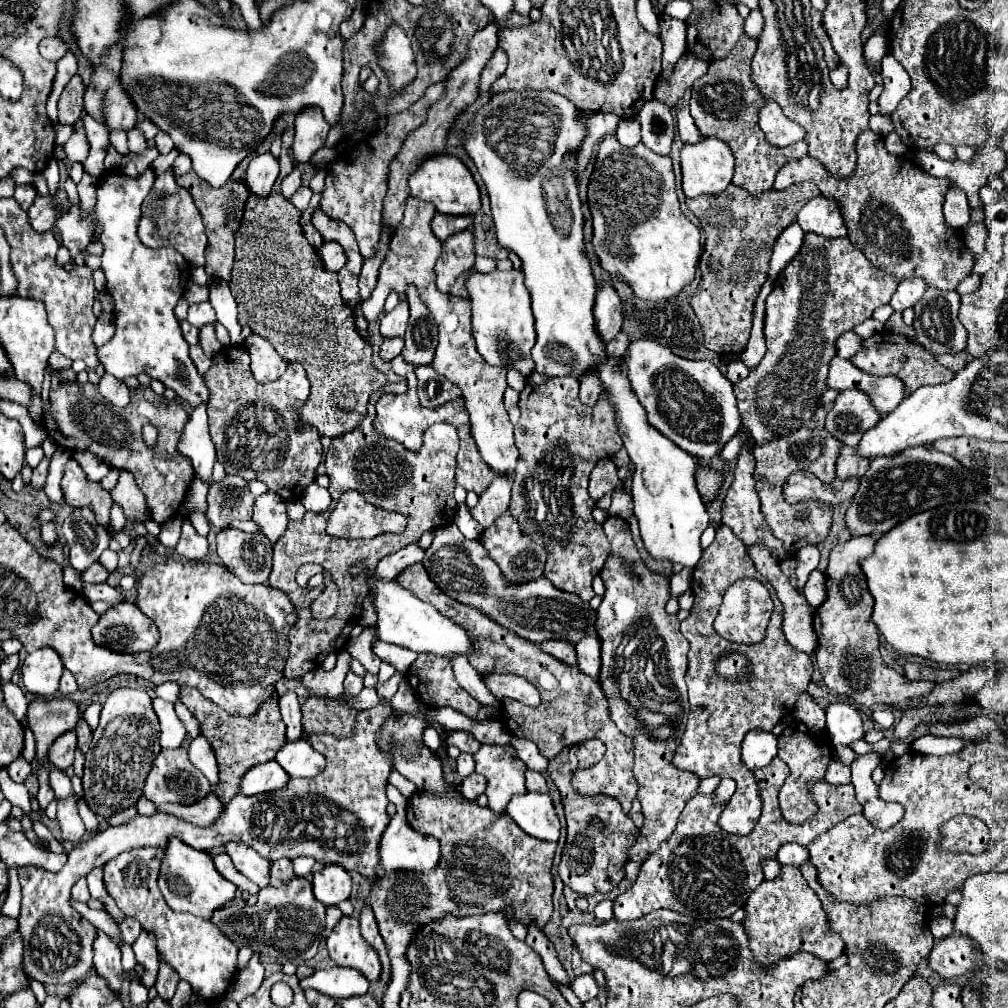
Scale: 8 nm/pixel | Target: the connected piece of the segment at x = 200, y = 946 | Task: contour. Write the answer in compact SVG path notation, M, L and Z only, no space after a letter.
M142 847L120 853L104 865L104 887L126 917L140 921L144 931L156 935L158 957L164 959L182 981L188 981L196 995L212 1003L224 997L238 973L238 947L212 921L198 919L190 913L178 915L166 905L156 883L164 853L164 847Z

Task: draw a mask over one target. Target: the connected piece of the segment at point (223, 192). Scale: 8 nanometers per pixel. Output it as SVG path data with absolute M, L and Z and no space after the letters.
M194 171L178 177L178 181L194 199L200 215L202 215L202 223L206 225L206 235L208 235L208 249L206 249L206 271L210 277L214 279L226 279L230 281L230 271L232 271L232 263L234 263L234 233L240 227L240 219L244 215L244 205L246 199L250 197L246 185L242 181L228 181L222 189L200 189L200 179L196 177Z

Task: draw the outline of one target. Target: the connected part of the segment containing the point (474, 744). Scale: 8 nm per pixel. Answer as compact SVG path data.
M431 724L439 733L441 737L440 743L442 748L447 748L450 745L458 747L461 752L474 754L478 751L481 743L477 741L472 735L464 731L455 731L450 735L444 733L443 728L440 725Z

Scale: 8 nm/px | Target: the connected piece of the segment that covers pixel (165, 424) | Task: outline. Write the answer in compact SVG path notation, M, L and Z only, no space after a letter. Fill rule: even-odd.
M60 383L58 389L50 389L50 413L42 417L44 421L44 429L50 435L50 439L64 447L64 449L88 449L92 453L96 453L100 459L104 459L112 469L124 469L130 471L136 479L136 485L144 491L146 501L148 501L148 509L152 519L162 525L166 523L170 517L174 517L186 497L186 491L190 487L190 481L194 479L194 469L190 465L188 459L182 459L176 453L176 441L182 435L182 429L188 421L188 411L178 403L178 401L168 401L160 395L156 395L150 387L146 385L138 385L136 389L132 389L132 399L126 407L114 407L108 405L108 401L104 401L104 397L98 393L98 387L92 383ZM144 423L152 423L158 429L158 443L154 449L148 449L142 441L142 425Z

